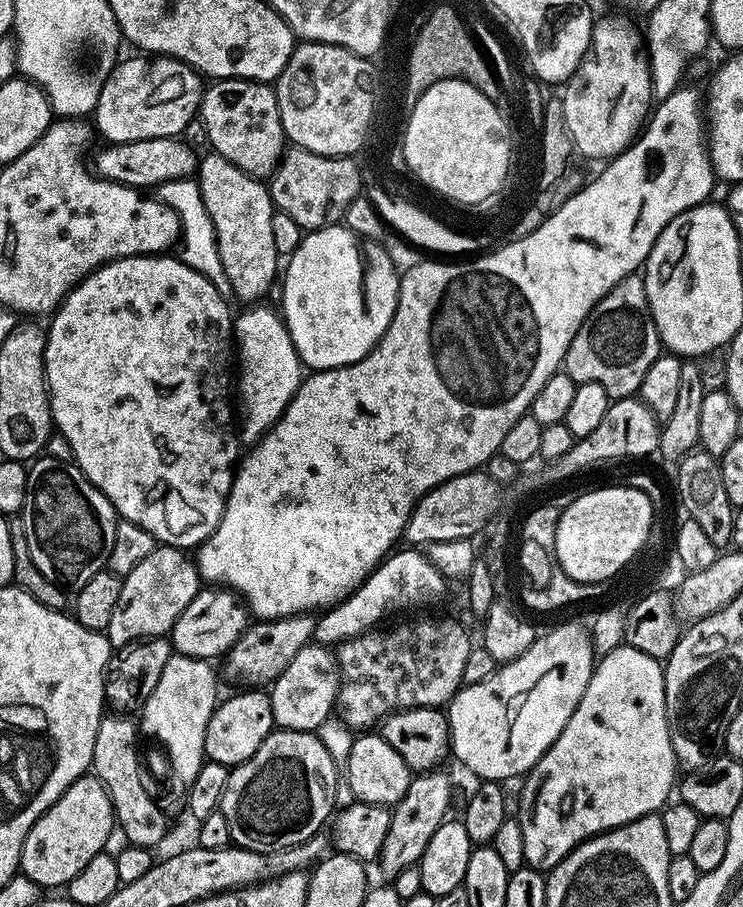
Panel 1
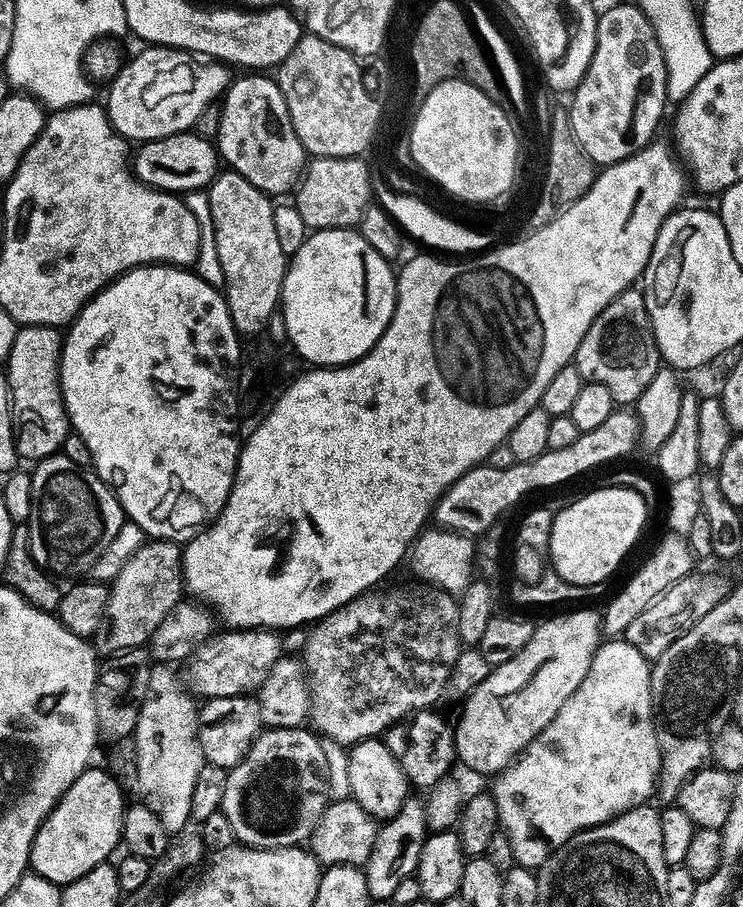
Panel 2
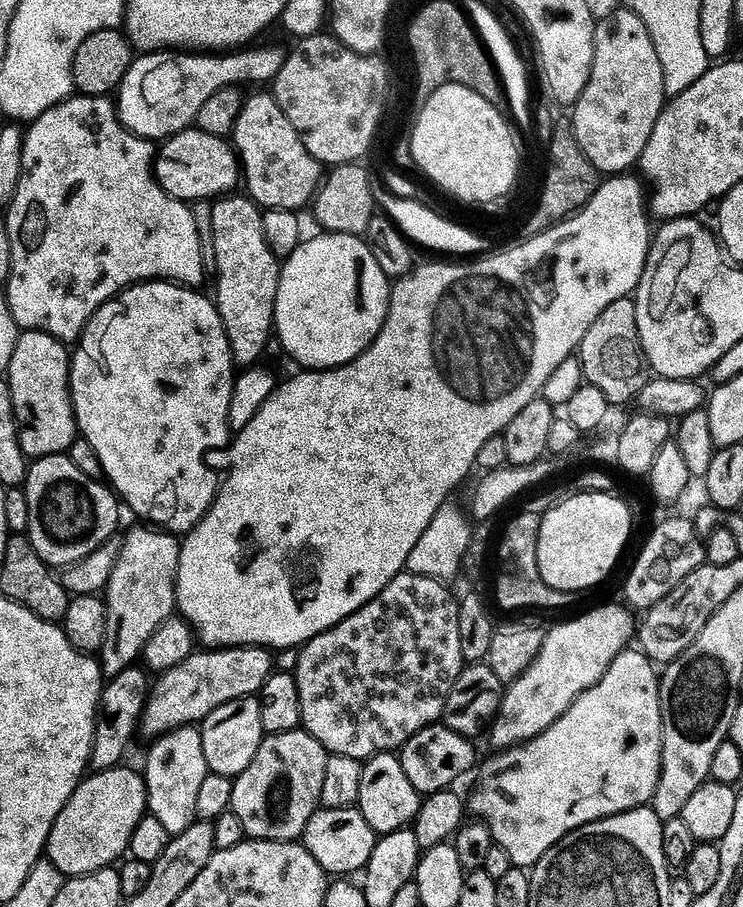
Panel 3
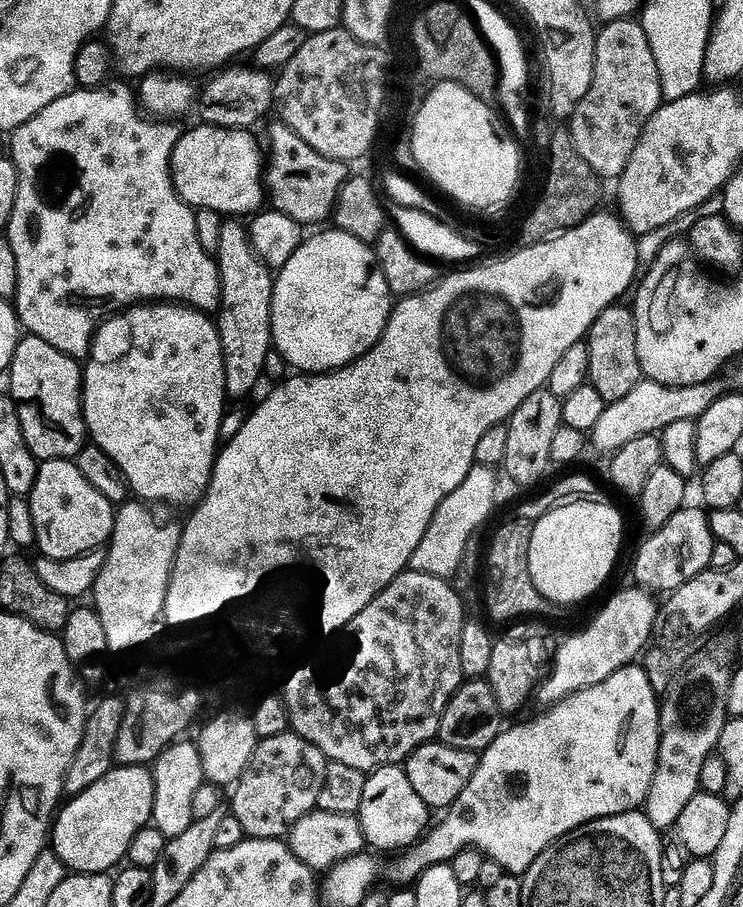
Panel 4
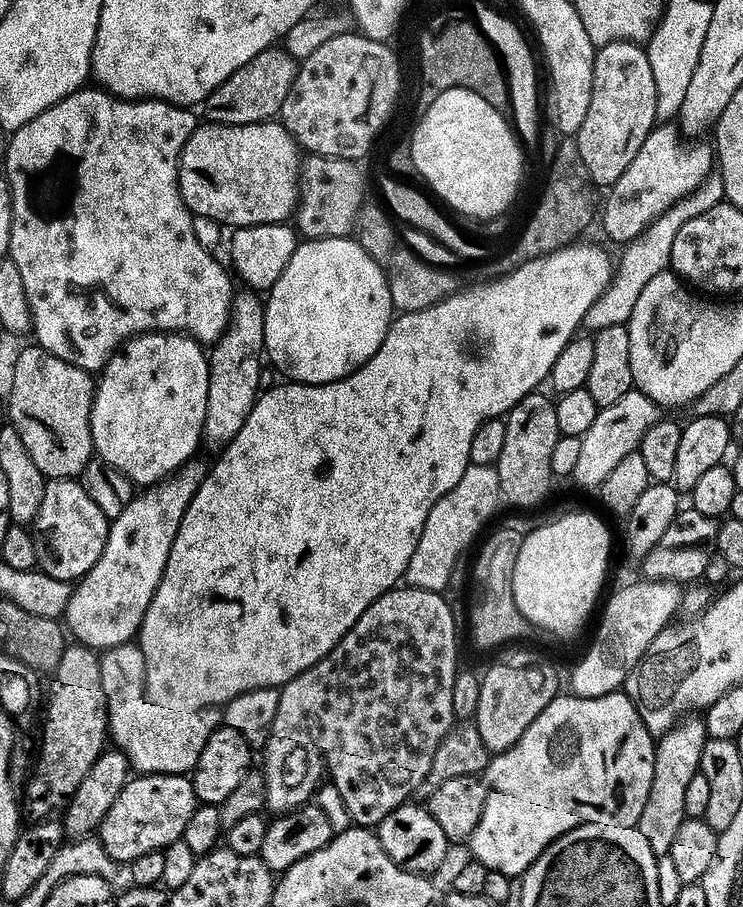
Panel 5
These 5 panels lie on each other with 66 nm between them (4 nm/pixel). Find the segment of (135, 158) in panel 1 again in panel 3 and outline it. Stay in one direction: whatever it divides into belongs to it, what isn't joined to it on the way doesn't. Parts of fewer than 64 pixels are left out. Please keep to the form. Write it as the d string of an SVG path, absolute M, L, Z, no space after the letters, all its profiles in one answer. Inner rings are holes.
M196 126L171 136L159 145L154 175L166 194L185 202L212 202L235 193L242 184L240 157L225 137L201 132Z

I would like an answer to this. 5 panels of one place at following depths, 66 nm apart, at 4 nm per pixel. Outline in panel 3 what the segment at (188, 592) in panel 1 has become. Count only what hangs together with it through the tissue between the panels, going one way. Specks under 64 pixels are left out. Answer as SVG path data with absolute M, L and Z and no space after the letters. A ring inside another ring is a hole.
M140 526L129 536L123 537L121 556L114 566L106 589L108 605L108 625L106 626L106 642L101 646L98 659L103 675L111 678L122 674L122 670L133 667L143 657L146 642L150 642L150 634L162 626L162 622L173 619L176 607L176 575L180 561L181 541L171 532L157 530L152 526Z

